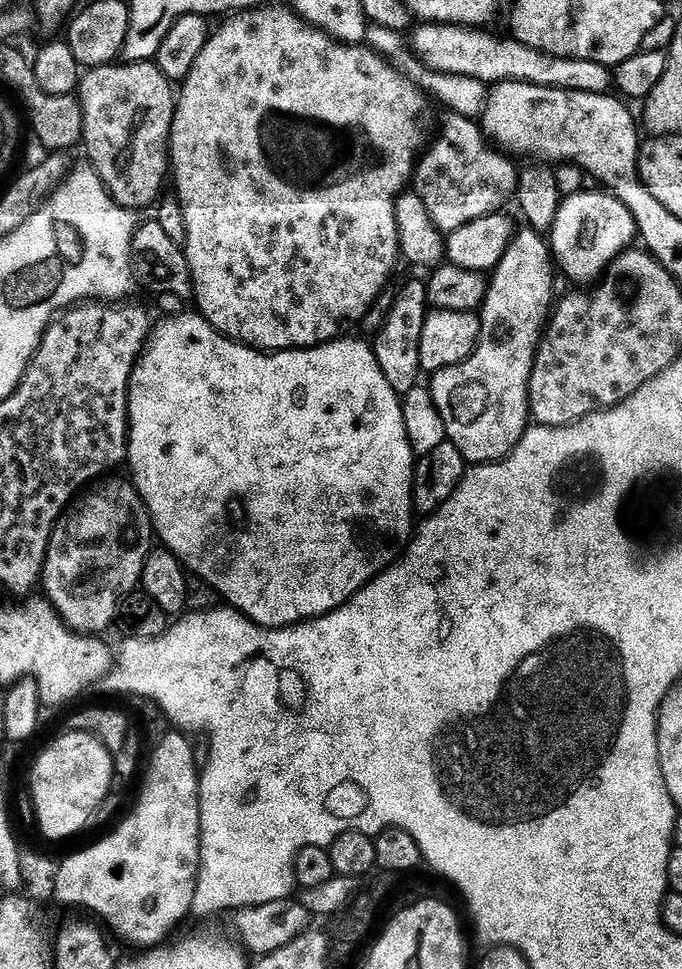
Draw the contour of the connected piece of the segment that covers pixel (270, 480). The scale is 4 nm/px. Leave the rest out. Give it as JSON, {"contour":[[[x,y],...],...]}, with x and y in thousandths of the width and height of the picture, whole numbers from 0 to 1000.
{"contour":[[[271,320],[258,326],[240,326],[224,337],[210,360],[208,366],[199,373],[199,381],[194,384],[194,393],[188,399],[188,473],[185,483],[194,486],[192,498],[199,501],[199,508],[211,515],[217,529],[223,533],[223,543],[233,560],[251,568],[270,583],[286,593],[295,594],[308,606],[317,610],[318,616],[330,624],[339,625],[356,636],[364,636],[374,644],[387,648],[430,648],[434,644],[444,644],[449,640],[460,640],[466,636],[477,636],[479,632],[488,632],[491,627],[510,622],[519,613],[525,613],[540,603],[544,603],[550,594],[573,586],[604,559],[607,552],[607,525],[604,523],[604,503],[610,492],[610,476],[613,474],[601,460],[601,452],[595,448],[595,436],[589,431],[588,410],[575,401],[572,394],[566,394],[566,386],[560,386],[560,378],[554,378],[554,369],[547,356],[534,351],[504,351],[494,349],[478,355],[465,355],[462,359],[418,359],[415,363],[391,363],[361,355],[349,355],[336,347],[327,347],[292,321]]]}

